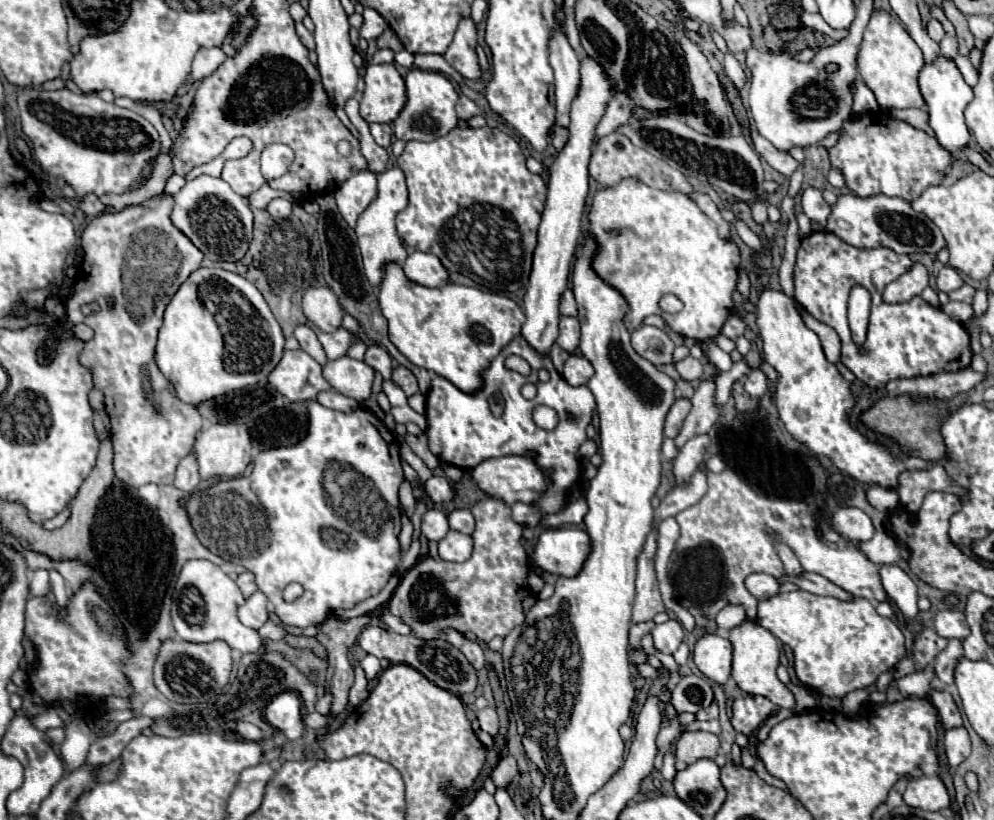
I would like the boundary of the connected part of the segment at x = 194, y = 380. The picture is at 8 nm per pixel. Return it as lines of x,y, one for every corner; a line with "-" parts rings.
199,268
195,270
175,292
165,308
163,326
155,348
155,364
161,374
173,384
177,398
185,404
203,404
213,396
245,388
263,382
269,372
279,364
285,348
279,322
271,314
261,292
243,276
227,272
223,268

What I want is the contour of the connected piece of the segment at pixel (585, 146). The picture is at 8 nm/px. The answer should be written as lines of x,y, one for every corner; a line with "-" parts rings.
593,56
581,58
581,88
571,106
569,140
563,150
549,164
549,186
543,210
543,220
539,226
537,248
533,252
533,270
529,276
529,286
523,298
527,322
521,328
521,336
539,352
549,352
551,344
559,332
559,298
567,288
567,276
571,260
581,236
581,218
587,198
587,164
593,152
597,120
605,114
609,100
613,98
613,80
605,76
605,68
593,60

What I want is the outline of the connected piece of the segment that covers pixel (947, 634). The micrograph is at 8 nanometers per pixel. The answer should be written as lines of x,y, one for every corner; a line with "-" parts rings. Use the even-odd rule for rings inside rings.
959,610
937,612
933,628
941,638
947,638
947,640
951,640
951,638
965,640
969,636
969,624
965,620
965,614

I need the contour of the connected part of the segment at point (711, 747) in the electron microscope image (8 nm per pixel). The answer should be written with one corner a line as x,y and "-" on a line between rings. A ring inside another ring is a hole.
683,732
677,740
675,762
677,770
687,768
689,764
701,758
715,758
719,752
719,736
713,732

